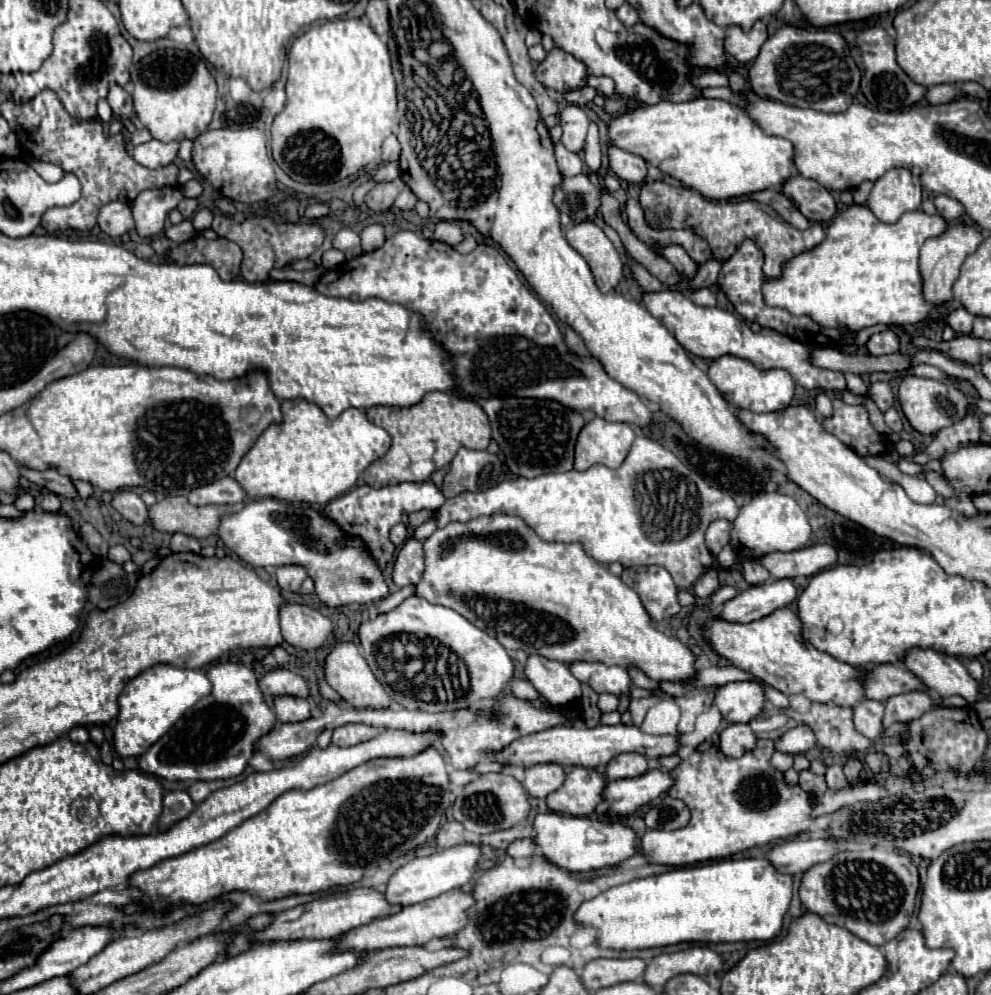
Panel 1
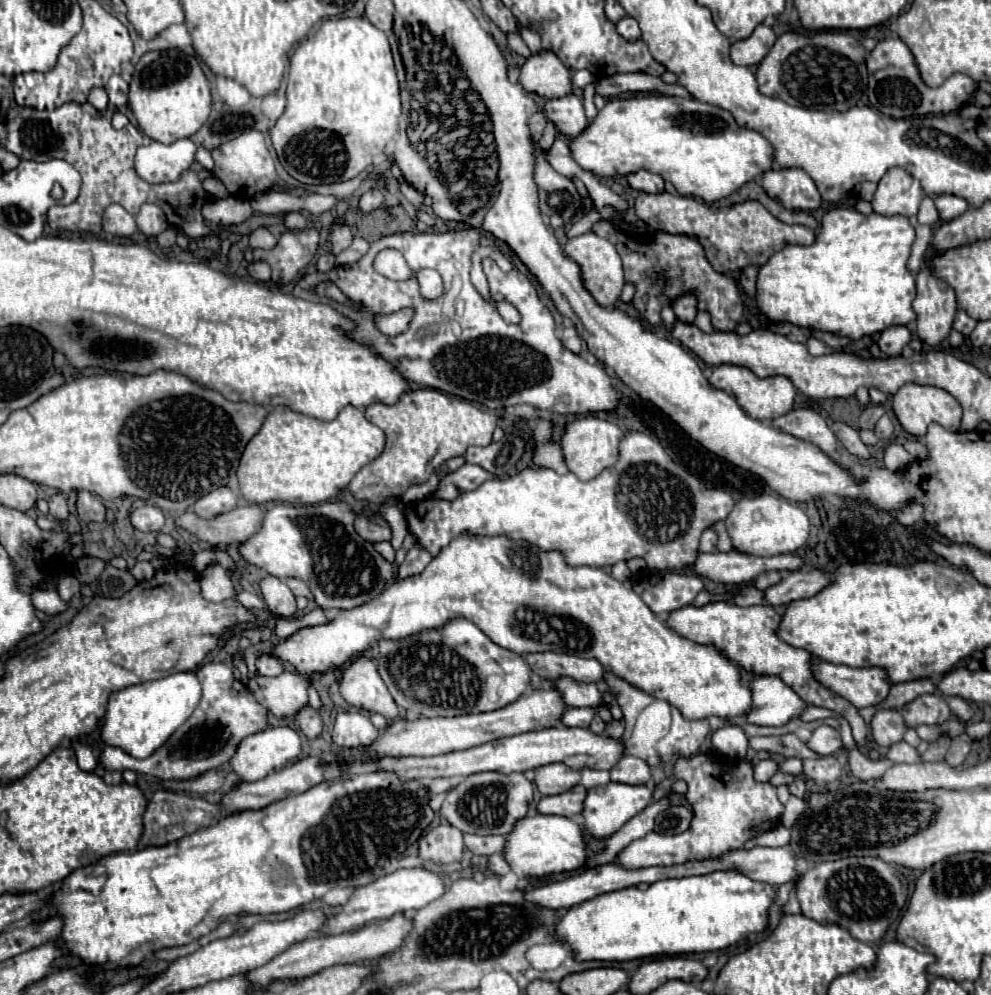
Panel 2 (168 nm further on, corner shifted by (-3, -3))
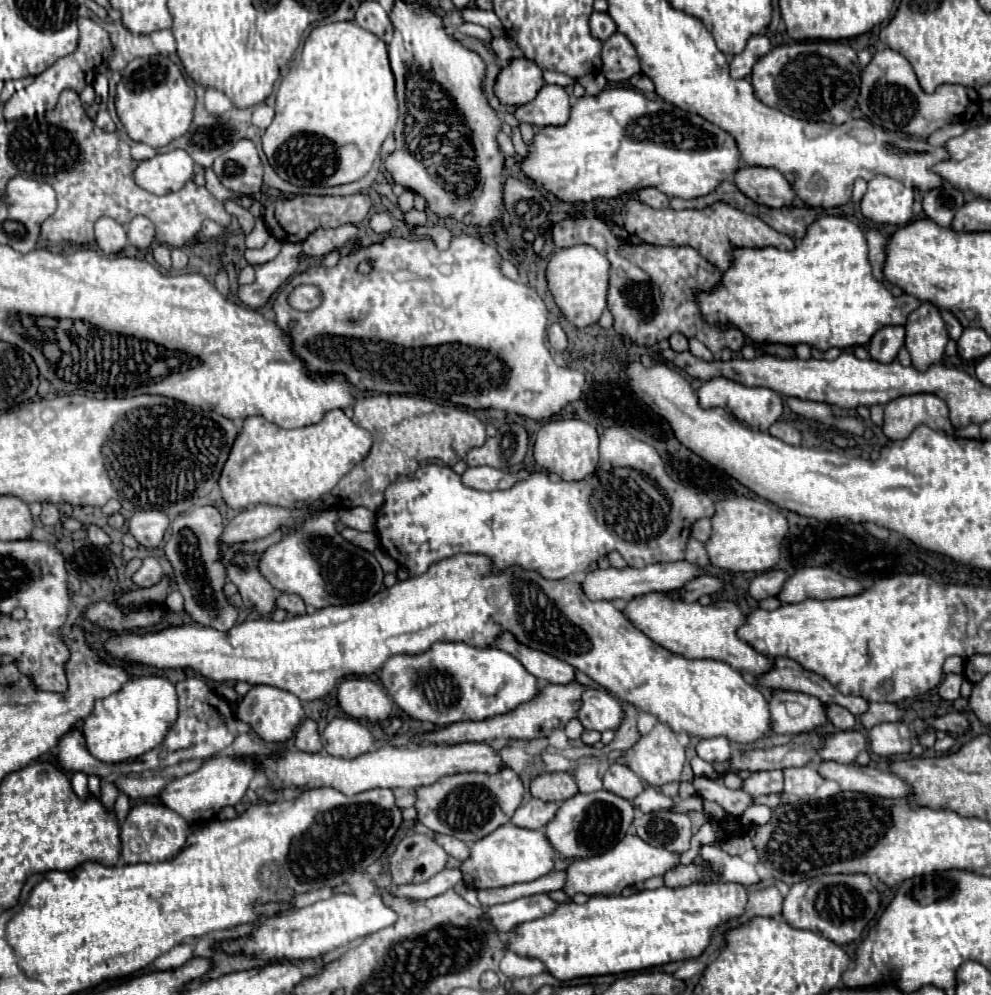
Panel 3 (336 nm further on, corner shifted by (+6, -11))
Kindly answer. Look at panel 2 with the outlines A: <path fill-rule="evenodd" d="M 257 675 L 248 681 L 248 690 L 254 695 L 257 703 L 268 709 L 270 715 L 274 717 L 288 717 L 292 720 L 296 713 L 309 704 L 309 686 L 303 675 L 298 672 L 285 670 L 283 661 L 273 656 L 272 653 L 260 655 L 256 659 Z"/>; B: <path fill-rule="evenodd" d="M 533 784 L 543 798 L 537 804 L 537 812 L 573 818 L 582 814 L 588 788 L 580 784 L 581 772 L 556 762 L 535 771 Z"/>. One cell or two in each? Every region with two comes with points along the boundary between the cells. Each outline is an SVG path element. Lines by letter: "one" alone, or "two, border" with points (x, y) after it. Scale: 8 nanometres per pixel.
A: two, border (285, 670), (276, 676), (258, 674)
B: two, border (579, 784), (563, 792), (543, 797)

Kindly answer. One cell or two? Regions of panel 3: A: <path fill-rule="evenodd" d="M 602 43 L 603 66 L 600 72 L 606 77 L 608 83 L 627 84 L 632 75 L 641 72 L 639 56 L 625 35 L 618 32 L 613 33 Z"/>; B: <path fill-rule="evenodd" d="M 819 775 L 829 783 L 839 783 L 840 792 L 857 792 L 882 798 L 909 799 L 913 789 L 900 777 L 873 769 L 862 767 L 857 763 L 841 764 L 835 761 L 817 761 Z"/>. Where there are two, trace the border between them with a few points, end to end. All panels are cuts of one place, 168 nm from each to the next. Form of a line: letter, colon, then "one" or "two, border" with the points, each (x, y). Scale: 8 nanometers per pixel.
A: one
B: one

